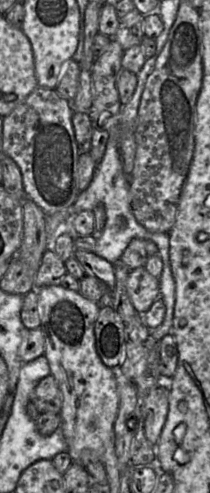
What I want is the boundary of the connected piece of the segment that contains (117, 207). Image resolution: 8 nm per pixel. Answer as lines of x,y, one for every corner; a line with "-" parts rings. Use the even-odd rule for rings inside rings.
162,31
161,34
155,39
155,54
152,57
146,59
143,67
137,73
137,87
130,101
122,106
122,109
118,114
118,125
114,125
114,127
109,130
110,135
106,145
106,150
102,160
98,163
93,179
88,188
79,193
75,203
71,207
71,216
73,216
84,210
93,210
98,204
104,205
106,210
106,223
102,233
96,239
97,242
94,253
106,259
113,265
121,258
130,241
134,238
151,240
157,245
159,254
163,262
163,270
161,276
159,277
160,297
166,307
166,313
162,324
156,329
150,331
154,339
156,339
157,341
160,341
165,335
171,333
175,309
175,281
169,260
169,233
150,232
141,224
139,224
135,216
133,215
130,206
130,177
126,175
123,170
119,144
122,140
122,134
135,132
135,123
138,116
138,109
147,77
156,63
162,46
165,45
167,41
169,32
170,31
168,31
166,35
166,32

